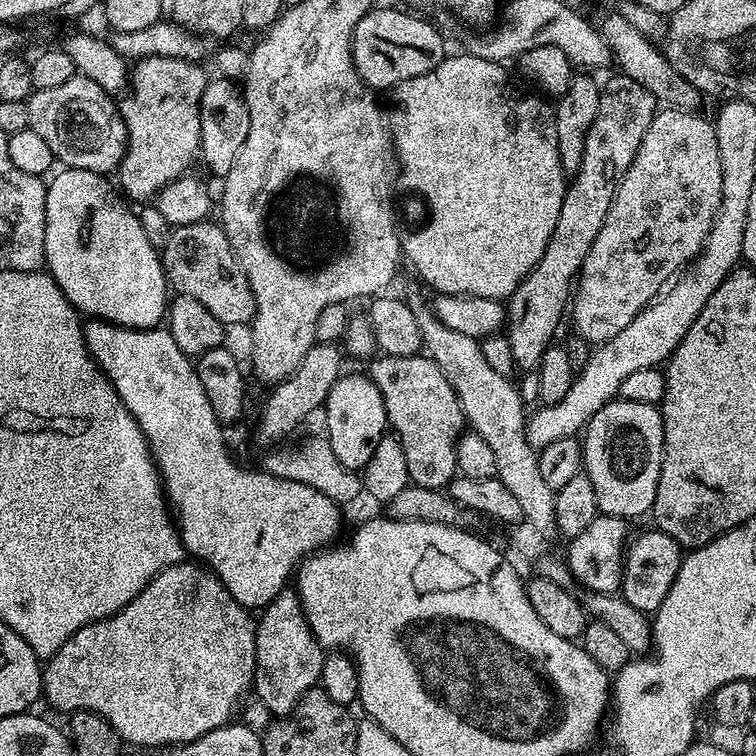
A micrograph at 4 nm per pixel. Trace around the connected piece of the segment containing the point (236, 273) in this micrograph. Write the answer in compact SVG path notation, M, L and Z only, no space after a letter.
M203 220L197 224L177 224L168 233L168 241L162 249L164 276L173 293L202 302L218 322L251 325L256 313L254 294L250 282L236 261L236 255L219 223Z

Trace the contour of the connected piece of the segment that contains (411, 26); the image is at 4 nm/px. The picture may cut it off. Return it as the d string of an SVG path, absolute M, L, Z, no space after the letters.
M376 6L365 14L362 22L358 22L354 30L352 35L354 66L364 79L364 83L373 90L381 90L380 88L391 90L410 78L418 78L418 74L434 70L434 66L444 61L446 49L439 30L430 21L423 20L420 17L423 15L408 12Z

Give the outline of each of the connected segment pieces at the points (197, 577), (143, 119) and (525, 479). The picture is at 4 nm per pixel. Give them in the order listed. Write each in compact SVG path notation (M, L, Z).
M181 562L162 569L153 580L148 583L136 597L122 610L113 616L102 618L93 624L82 626L73 634L54 655L47 657L42 668L42 696L49 700L60 712L93 712L98 714L120 735L125 745L137 744L140 748L159 750L169 746L194 742L202 738L202 734L210 734L210 730L218 730L233 719L236 707L244 695L249 695L256 678L256 626L249 609L244 608L232 597L230 590L226 590L224 583L207 567L196 562Z
M147 56L145 60L135 61L130 72L130 91L118 100L120 116L128 135L128 145L118 169L118 188L129 201L151 201L160 189L185 175L195 160L197 163L200 156L200 103L210 79L209 73L204 73L200 67L199 63L191 60L169 56Z
M420 292L406 296L406 302L414 314L416 329L420 335L423 351L435 360L442 374L456 392L458 402L464 411L464 419L494 450L496 476L514 493L516 501L522 506L522 514L527 523L534 525L545 537L551 537L557 531L555 522L556 493L542 478L538 471L538 452L528 441L526 431L526 411L520 392L511 383L509 377L497 374L488 365L482 354L480 341L466 338L458 330L450 330L442 318L434 314L431 303Z

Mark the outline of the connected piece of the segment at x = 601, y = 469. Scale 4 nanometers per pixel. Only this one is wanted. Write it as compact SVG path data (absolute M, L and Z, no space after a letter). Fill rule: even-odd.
M611 400L598 414L594 414L582 432L584 450L583 471L588 474L597 495L599 511L606 516L633 518L651 513L652 503L658 490L658 474L664 457L664 423L660 409L655 404L623 400Z

